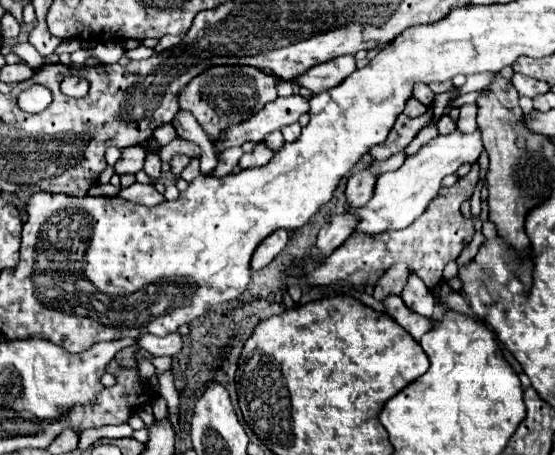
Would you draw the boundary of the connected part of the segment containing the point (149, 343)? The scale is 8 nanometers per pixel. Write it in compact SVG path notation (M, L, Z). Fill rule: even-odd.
M178 332L168 334L164 338L144 334L144 336L136 338L136 346L142 348L142 350L146 350L150 356L174 356L182 348L182 338L180 338Z

